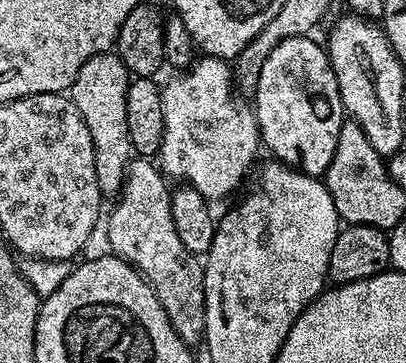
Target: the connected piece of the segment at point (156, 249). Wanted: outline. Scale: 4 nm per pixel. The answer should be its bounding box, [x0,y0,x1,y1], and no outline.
[107,156,205,344]

